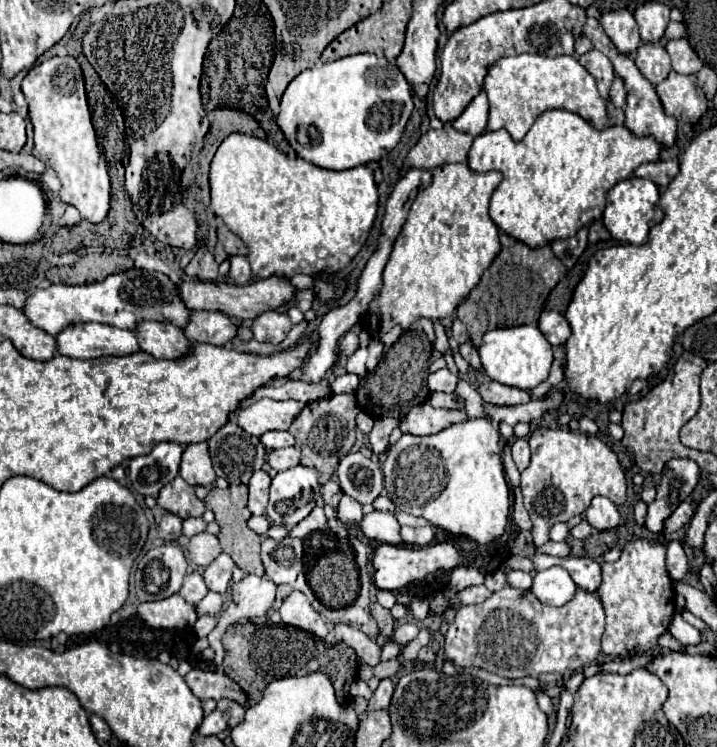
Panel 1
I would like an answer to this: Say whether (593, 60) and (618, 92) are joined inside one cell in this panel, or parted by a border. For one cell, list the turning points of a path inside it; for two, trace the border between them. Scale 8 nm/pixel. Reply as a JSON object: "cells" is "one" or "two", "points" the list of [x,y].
{"cells":"two","points":[[610,102],[609,92],[612,83],[614,82],[615,76]]}

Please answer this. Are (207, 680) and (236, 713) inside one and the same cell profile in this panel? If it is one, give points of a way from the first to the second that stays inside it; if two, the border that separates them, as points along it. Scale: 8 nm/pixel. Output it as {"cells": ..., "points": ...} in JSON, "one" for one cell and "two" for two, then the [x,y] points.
{"cells":"two","points":[[217,702],[220,701],[220,699],[232,699],[232,701],[239,703],[240,705],[242,705],[242,707],[245,708]]}

